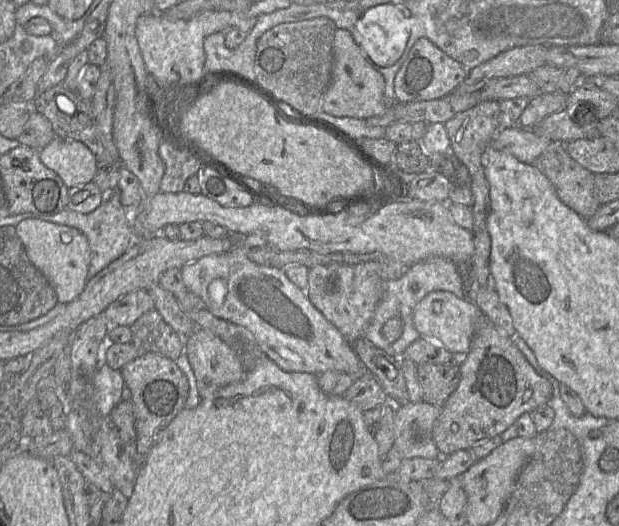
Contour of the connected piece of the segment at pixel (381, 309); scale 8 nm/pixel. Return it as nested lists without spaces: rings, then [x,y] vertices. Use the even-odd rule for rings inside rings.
[[[431,257],[411,265],[401,278],[384,281],[381,299],[364,333],[364,337],[374,346],[384,351],[390,346],[396,354],[402,355],[410,344],[421,338],[413,323],[415,307],[427,294],[438,290],[451,292],[459,298],[468,298],[469,283],[464,272],[464,266],[460,266],[444,257]],[[395,316],[402,319],[403,331],[400,338],[390,344],[382,336],[381,329],[387,320]]]

